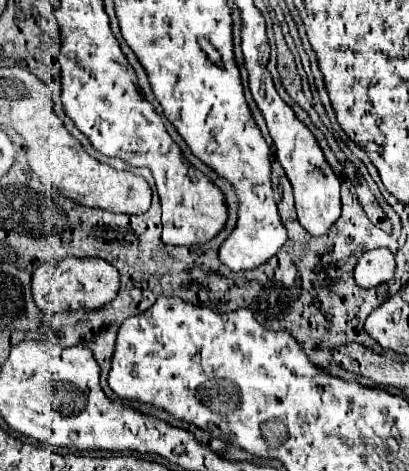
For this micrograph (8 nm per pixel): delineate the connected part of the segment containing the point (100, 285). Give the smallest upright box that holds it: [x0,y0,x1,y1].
[33,256,119,314]

